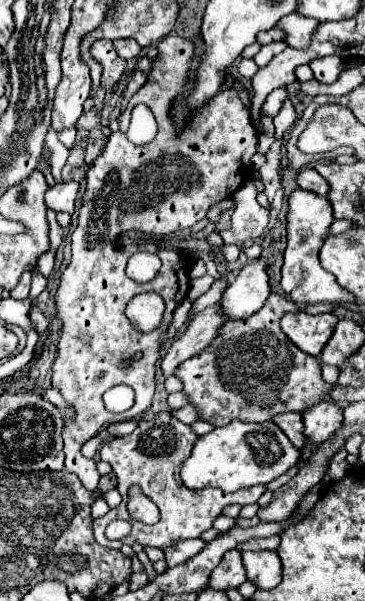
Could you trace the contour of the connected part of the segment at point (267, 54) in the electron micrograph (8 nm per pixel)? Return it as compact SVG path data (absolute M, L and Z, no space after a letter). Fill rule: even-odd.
M276 41L276 43L268 43L268 45L264 45L264 47L254 55L256 65L258 65L258 67L264 67L264 65L266 65L276 53L280 53L284 47L286 47L284 41Z

